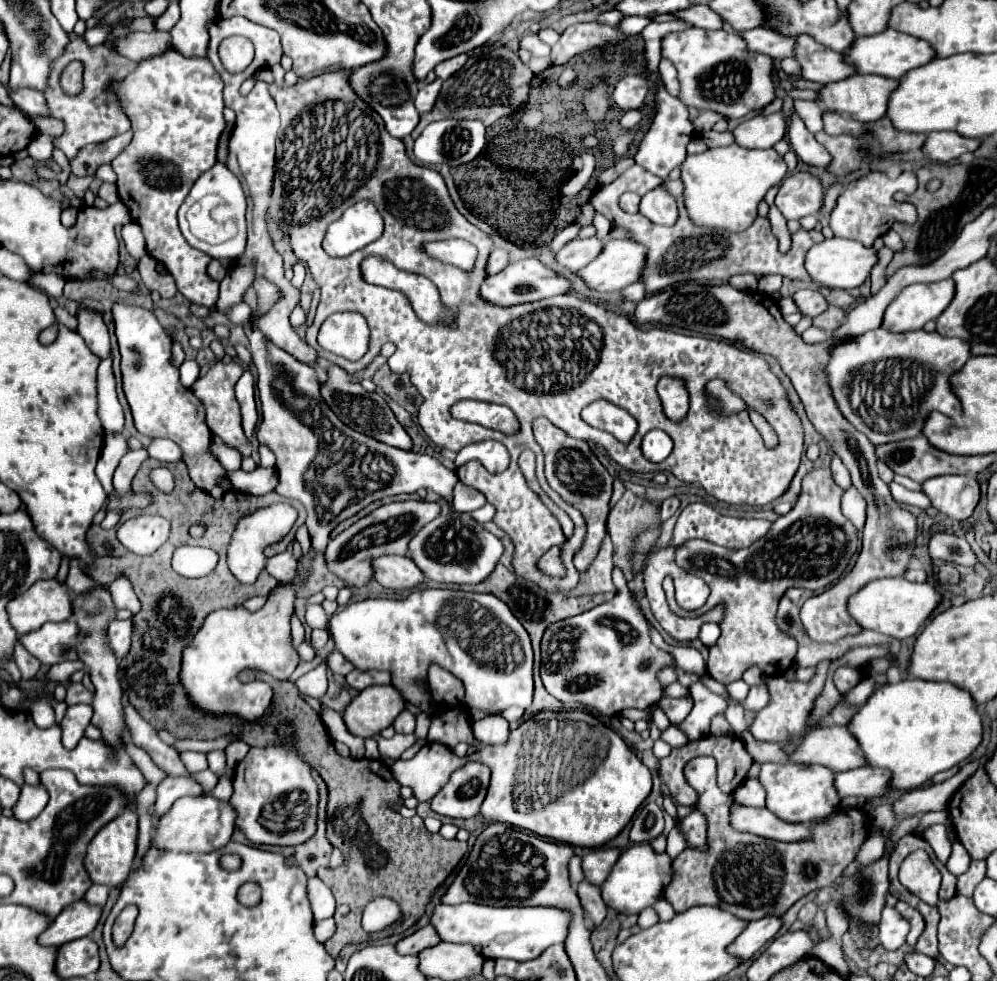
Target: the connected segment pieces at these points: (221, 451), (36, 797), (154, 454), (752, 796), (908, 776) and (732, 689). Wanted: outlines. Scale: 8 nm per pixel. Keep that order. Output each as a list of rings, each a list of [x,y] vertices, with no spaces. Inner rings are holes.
[[[213,438],[211,452],[219,458],[219,462],[225,466],[225,470],[235,472],[241,468],[241,454],[235,448],[227,448],[219,438]]]
[[[25,784],[21,788],[19,804],[13,806],[15,818],[17,820],[31,820],[31,818],[41,814],[41,810],[47,806],[47,802],[49,802],[49,794],[47,794],[47,790],[43,786],[35,788],[35,786]]]
[[[151,440],[149,446],[145,446],[147,454],[159,462],[173,462],[181,458],[181,448],[171,440]]]
[[[747,778],[741,790],[743,792],[733,792],[733,804],[743,804],[743,806],[763,806],[765,804],[765,790],[757,778]]]
[[[901,680],[897,684],[883,684],[879,686],[869,700],[853,714],[847,730],[859,742],[863,750],[865,762],[871,768],[885,768],[891,770],[891,790],[913,790],[929,782],[937,772],[949,770],[955,764],[967,760],[971,752],[981,742],[981,718],[977,714],[977,706],[969,692],[959,690],[949,682],[927,682],[927,680]]]
[[[737,680],[737,682],[729,684],[727,690],[729,690],[729,694],[731,694],[735,700],[739,700],[739,702],[743,702],[743,700],[747,698],[747,694],[749,694],[749,686],[747,686],[743,680]]]

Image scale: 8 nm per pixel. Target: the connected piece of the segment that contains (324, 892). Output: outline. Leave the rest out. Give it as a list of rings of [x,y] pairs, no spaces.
[[[311,876],[308,879],[308,893],[309,904],[311,904],[313,916],[317,920],[333,916],[333,912],[335,912],[335,898],[333,898],[331,890],[317,876]]]

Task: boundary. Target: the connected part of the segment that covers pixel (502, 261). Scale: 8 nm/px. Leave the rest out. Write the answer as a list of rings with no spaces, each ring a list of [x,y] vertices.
[[[491,250],[491,254],[489,254],[489,260],[487,260],[487,274],[491,276],[491,274],[497,274],[497,272],[501,272],[503,268],[507,266],[507,254],[505,254],[505,250]]]

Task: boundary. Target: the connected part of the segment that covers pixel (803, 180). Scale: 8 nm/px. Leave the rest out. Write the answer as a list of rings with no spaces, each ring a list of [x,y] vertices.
[[[797,172],[783,180],[775,198],[775,206],[785,216],[785,220],[801,220],[803,216],[817,214],[821,208],[821,200],[821,182],[807,172]]]

